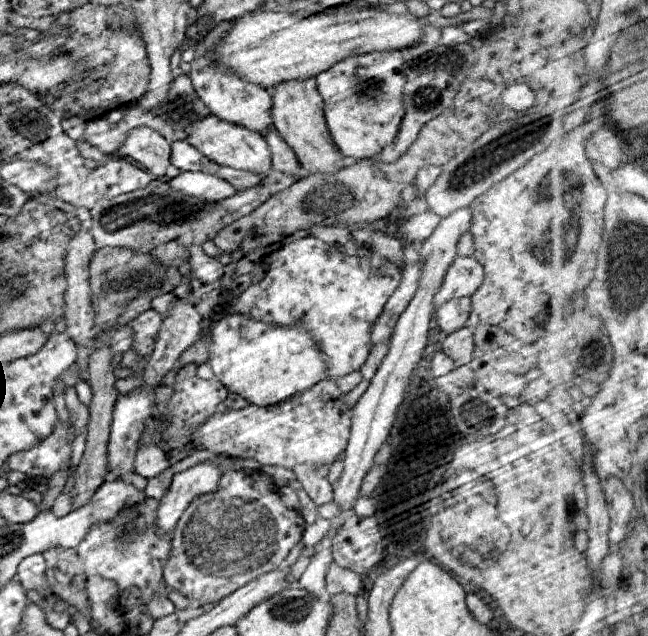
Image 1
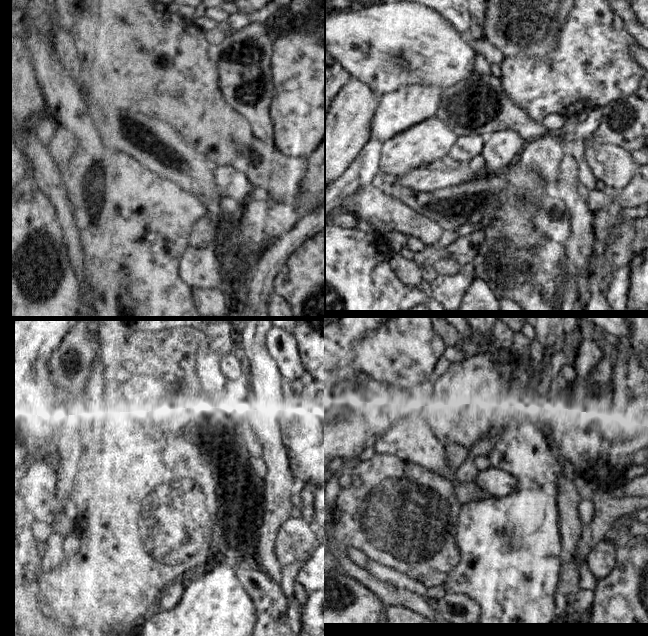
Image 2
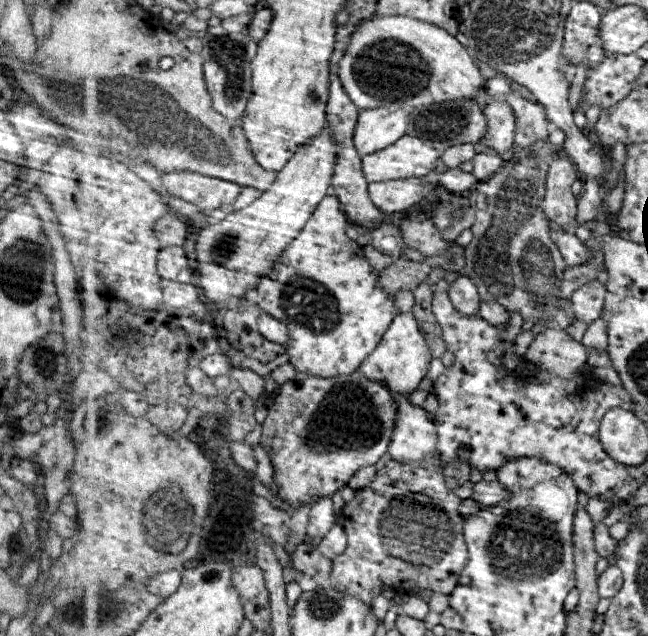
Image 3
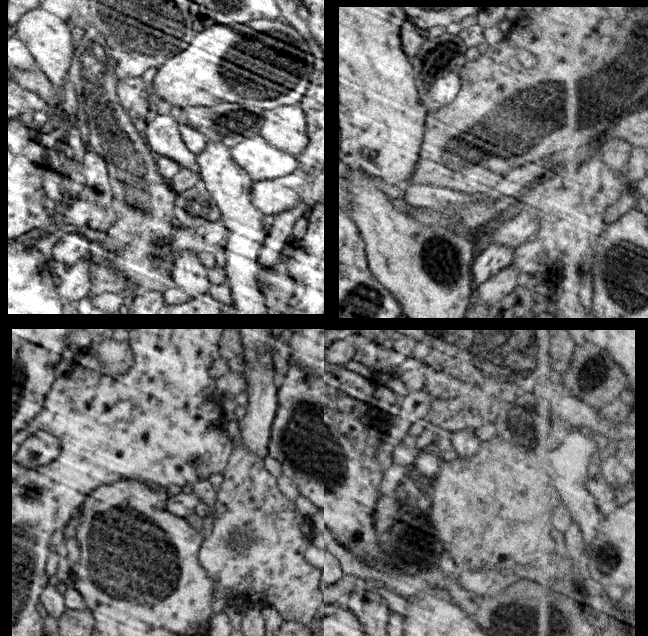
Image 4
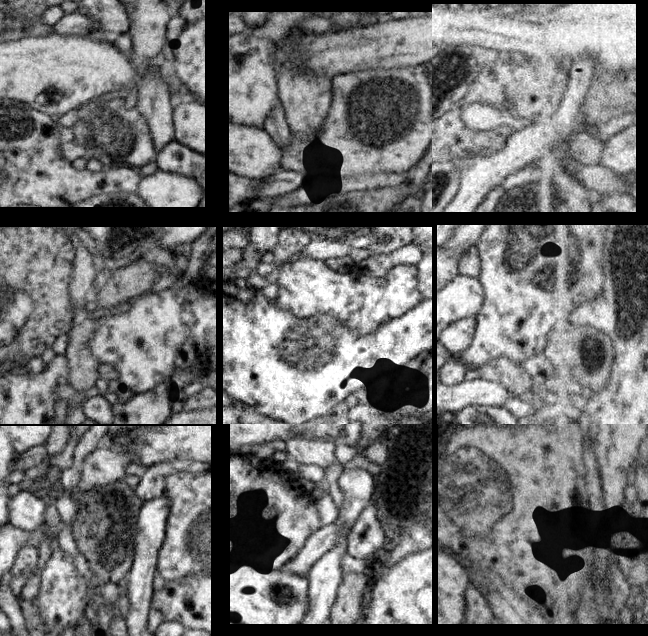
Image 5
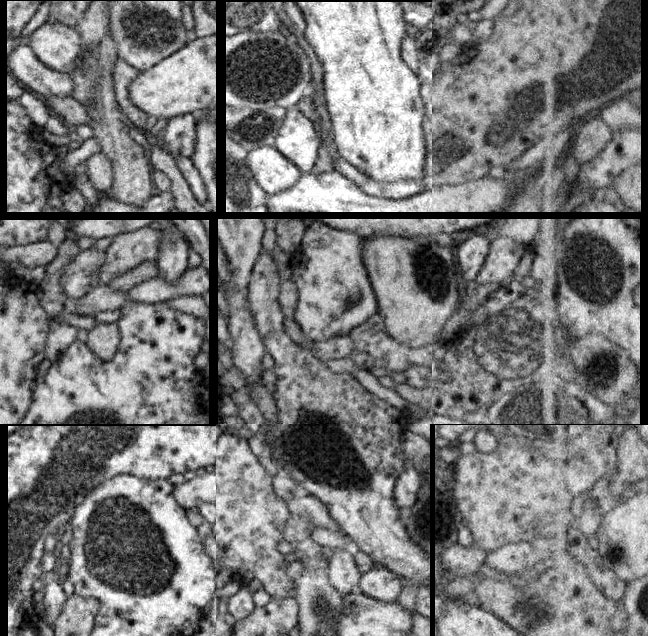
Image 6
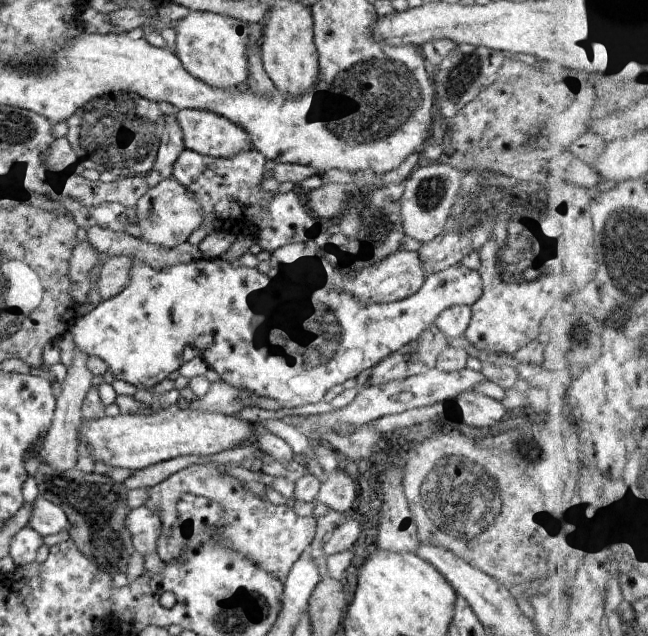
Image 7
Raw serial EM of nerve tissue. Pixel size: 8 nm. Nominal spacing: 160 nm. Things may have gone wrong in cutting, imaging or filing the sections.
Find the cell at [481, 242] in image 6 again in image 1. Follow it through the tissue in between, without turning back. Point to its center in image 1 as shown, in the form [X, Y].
[466, 274]

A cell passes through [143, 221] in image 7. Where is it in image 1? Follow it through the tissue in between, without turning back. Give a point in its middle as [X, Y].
[205, 187]

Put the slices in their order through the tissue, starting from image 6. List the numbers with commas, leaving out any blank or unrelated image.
6, 4, 3, 2, 1, 5, 7

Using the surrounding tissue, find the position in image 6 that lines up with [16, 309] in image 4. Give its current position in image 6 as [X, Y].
[2, 321]

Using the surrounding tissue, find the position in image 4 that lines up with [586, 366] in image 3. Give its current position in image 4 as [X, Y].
[73, 377]

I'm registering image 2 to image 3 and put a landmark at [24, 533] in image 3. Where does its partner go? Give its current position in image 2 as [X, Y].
[30, 535]

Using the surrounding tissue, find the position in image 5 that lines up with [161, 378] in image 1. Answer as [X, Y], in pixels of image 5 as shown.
[160, 392]

